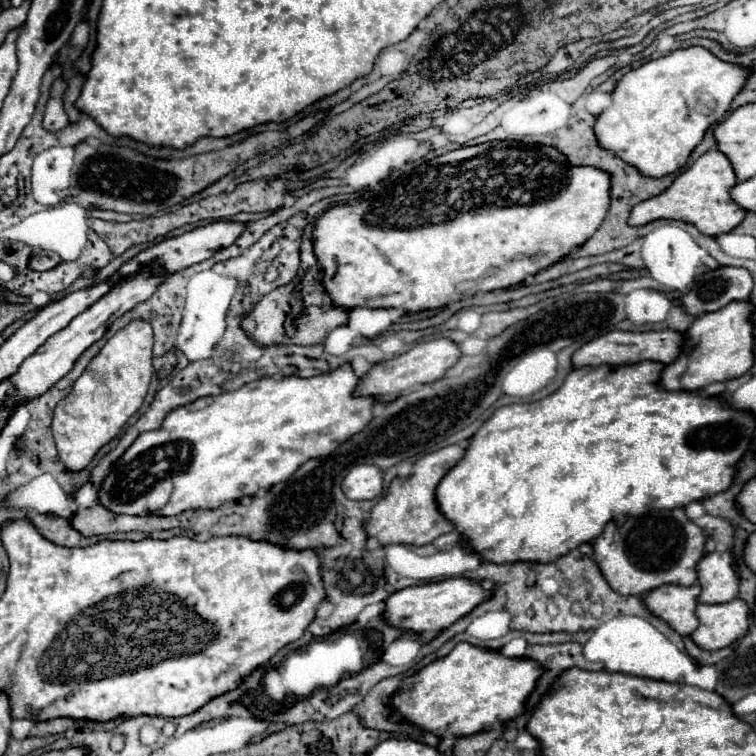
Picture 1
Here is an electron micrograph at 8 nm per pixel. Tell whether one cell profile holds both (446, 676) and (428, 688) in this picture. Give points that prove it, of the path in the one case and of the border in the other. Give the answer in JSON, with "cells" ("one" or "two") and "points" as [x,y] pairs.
{"cells":"one","points":[[427,685]]}

